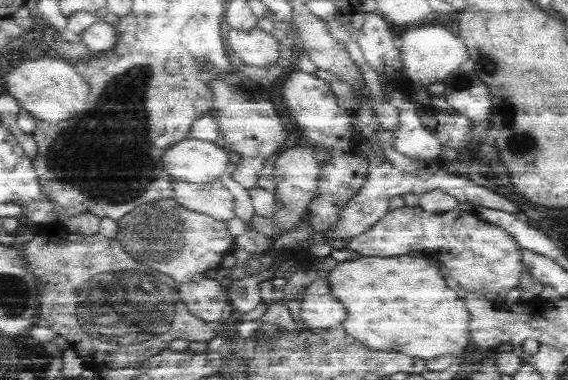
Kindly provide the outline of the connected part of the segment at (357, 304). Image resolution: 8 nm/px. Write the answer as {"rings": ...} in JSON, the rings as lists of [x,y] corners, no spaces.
{"rings":[[[359,257],[338,262],[332,271],[328,271],[328,294],[346,309],[346,319],[342,321],[346,333],[369,349],[400,351],[405,355],[416,355],[417,359],[434,359],[448,351],[455,355],[466,352],[470,341],[466,306],[444,285],[434,267],[412,257]]]}

